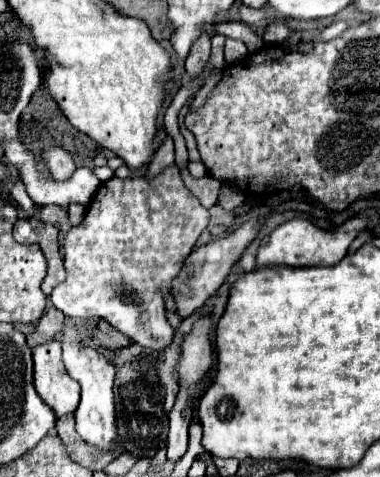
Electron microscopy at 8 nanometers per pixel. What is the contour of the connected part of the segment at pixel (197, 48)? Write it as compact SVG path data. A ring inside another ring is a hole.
M202 33L190 47L190 53L186 57L186 75L192 77L192 75L198 75L202 65L206 65L210 57L210 35L208 33Z

